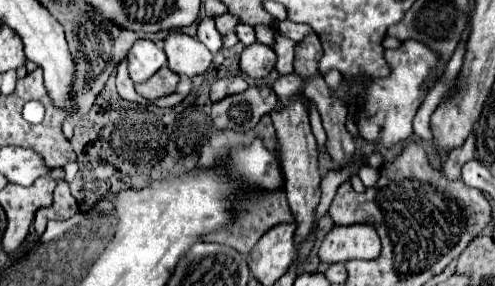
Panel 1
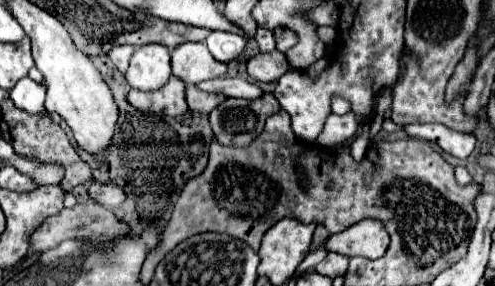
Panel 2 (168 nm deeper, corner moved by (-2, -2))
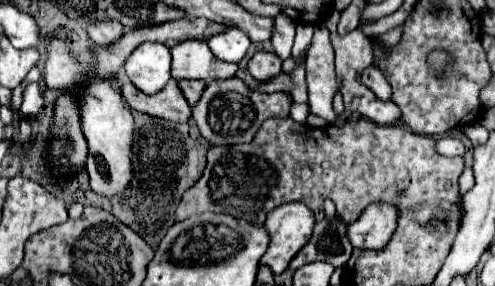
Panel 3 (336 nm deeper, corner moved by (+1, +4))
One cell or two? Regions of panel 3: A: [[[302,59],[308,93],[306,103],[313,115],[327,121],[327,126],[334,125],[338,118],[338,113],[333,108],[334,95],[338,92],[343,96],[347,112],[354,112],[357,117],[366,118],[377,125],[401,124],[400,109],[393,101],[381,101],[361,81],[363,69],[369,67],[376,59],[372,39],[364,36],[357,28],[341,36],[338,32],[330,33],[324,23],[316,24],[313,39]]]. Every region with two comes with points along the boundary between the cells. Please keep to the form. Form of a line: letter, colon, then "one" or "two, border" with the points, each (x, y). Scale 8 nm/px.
A: two, border (330, 33), (329, 39), (333, 49), (335, 78), (339, 91)

